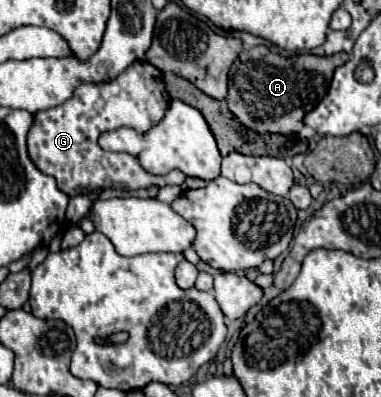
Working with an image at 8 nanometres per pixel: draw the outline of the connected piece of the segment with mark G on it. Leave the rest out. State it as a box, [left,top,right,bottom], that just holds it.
[27,61,185,195]

